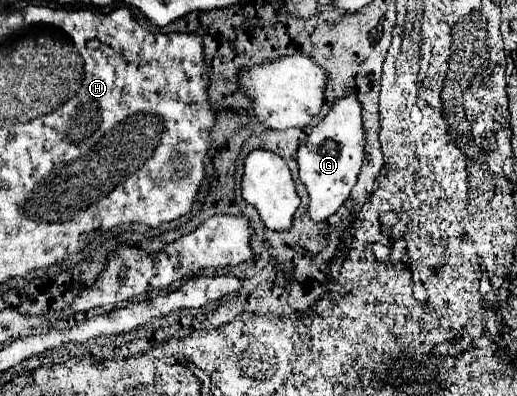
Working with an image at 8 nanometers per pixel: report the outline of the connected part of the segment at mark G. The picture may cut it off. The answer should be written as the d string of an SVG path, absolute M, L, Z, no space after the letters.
M355 95L337 99L327 117L311 131L311 135L307 135L307 139L301 143L297 151L299 179L305 183L309 191L309 215L313 221L325 221L349 199L349 193L357 183L357 175L365 159L363 147L365 129L359 99Z

